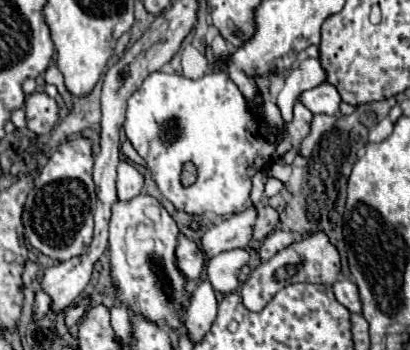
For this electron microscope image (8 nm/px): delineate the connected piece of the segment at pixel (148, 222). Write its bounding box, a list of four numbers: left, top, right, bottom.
[110,194,190,328]

